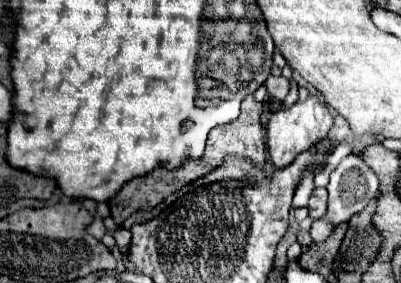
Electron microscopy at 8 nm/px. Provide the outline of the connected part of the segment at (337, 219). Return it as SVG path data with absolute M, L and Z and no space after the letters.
M347 156L339 162L339 166L331 172L329 180L329 206L325 218L339 226L349 222L351 216L361 212L371 198L377 196L379 184L373 170L361 160L361 156Z

